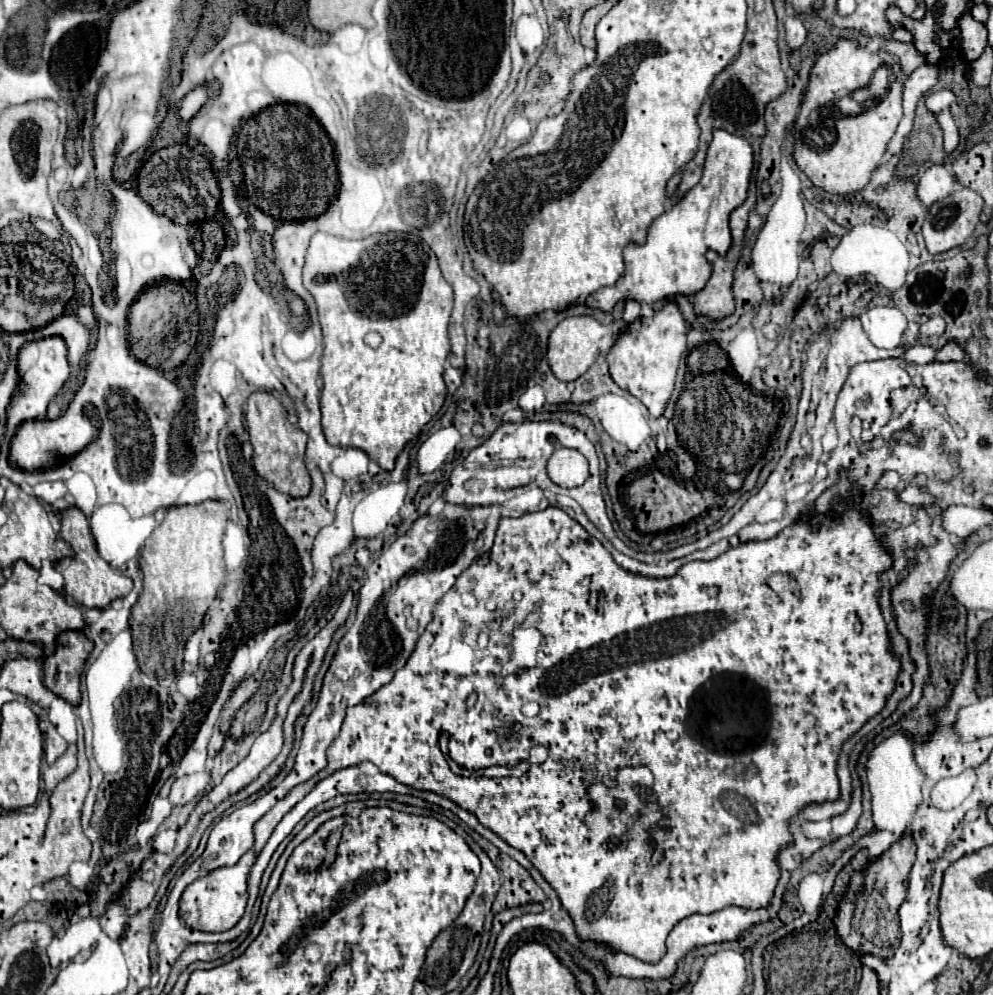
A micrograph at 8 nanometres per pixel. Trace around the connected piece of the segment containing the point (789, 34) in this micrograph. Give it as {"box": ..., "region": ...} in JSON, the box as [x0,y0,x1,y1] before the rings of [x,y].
{"box":[784,14,806,50],"region":[[[792,14],[792,16],[788,16],[784,20],[784,26],[786,26],[786,42],[788,42],[788,46],[792,50],[800,48],[804,44],[804,40],[806,40],[806,28],[802,24],[802,18]]]}

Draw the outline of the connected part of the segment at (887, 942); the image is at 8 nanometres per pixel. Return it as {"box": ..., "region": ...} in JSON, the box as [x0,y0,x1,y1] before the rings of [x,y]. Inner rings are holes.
{"box":[834,836,916,958],"region":[[[910,836],[898,840],[882,858],[870,864],[864,872],[852,876],[848,890],[840,902],[838,914],[834,918],[836,930],[846,946],[858,954],[872,954],[876,958],[892,958],[900,946],[900,920],[898,908],[906,900],[910,868],[916,860],[916,846]]]}

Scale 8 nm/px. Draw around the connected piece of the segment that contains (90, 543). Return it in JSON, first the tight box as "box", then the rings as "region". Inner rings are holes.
{"box":[54,508,132,608],"region":[[[68,508],[66,516],[62,516],[60,522],[62,522],[62,530],[60,530],[62,540],[68,542],[72,550],[76,552],[74,558],[64,558],[54,566],[66,580],[66,586],[64,586],[66,594],[72,596],[78,602],[78,606],[84,606],[84,608],[106,608],[112,600],[126,596],[132,590],[132,580],[116,572],[106,560],[100,558],[94,546],[94,538],[90,534],[86,516],[78,508]]]}

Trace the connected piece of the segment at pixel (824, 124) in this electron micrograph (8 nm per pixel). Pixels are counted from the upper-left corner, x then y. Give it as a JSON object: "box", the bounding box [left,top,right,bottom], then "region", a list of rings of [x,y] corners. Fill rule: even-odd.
{"box":[792,38,906,194],"region":[[[838,38],[830,50],[816,56],[810,70],[810,82],[804,92],[804,102],[794,126],[794,152],[792,158],[798,168],[816,184],[830,194],[852,194],[862,190],[872,172],[880,166],[886,154],[888,142],[892,140],[898,122],[902,120],[902,90],[906,74],[900,70],[900,62],[884,52],[870,52],[854,38]],[[886,66],[892,72],[892,84],[888,94],[872,106],[868,112],[846,116],[838,108],[838,100],[850,96],[854,90],[870,84],[876,68]]]}

